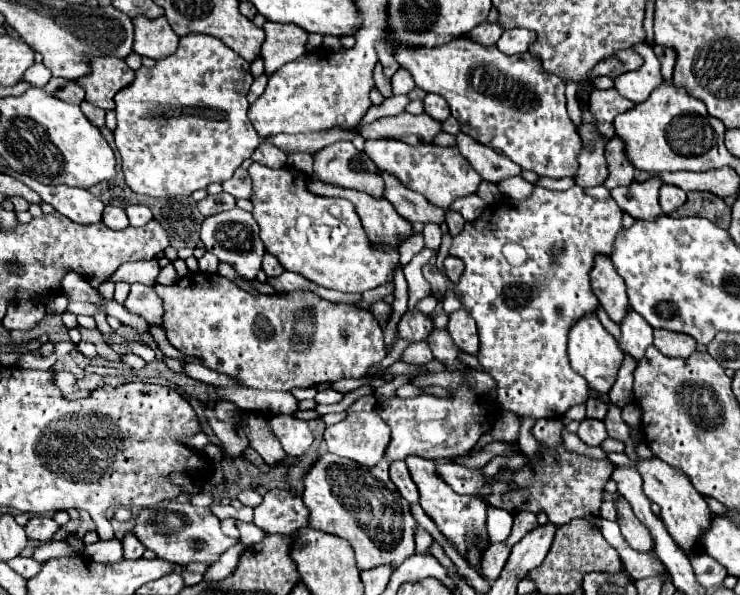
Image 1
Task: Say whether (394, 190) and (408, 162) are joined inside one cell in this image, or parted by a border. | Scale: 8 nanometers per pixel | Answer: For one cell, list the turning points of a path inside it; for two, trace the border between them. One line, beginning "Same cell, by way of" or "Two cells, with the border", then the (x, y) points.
Two cells, with the border (378, 169), (394, 174), (395, 178), (398, 178), (405, 186), (408, 186), (415, 192), (419, 192), (419, 194), (423, 194), (431, 204), (446, 211)

